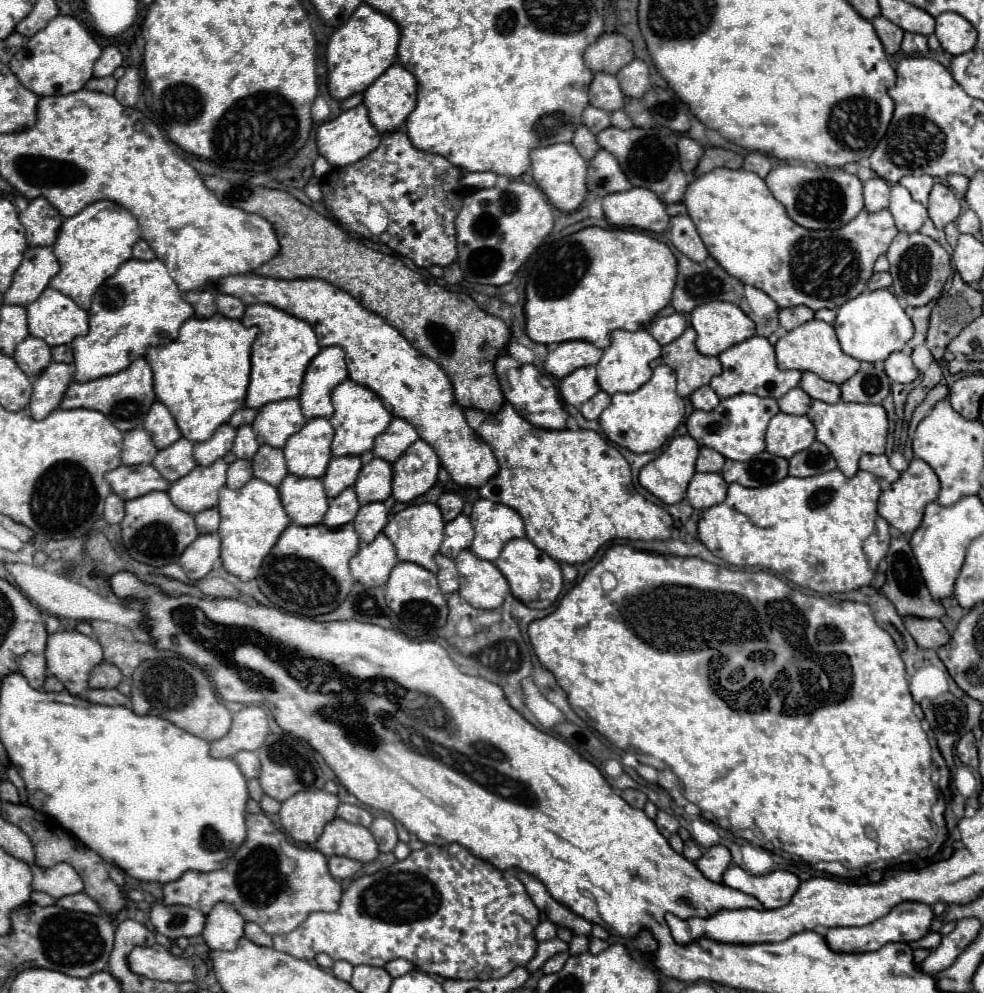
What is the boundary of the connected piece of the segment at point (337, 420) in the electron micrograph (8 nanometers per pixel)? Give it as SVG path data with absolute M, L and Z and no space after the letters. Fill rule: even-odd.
M349 378L343 380L331 396L333 402L333 416L329 418L331 426L335 428L335 436L333 436L333 444L331 444L331 452L333 456L345 456L345 454L363 454L367 450L373 448L373 440L375 436L379 436L383 430L387 430L389 422L391 422L391 412L385 410L385 406L381 404L379 396L373 390L367 390L365 386L359 386L355 382L351 382Z

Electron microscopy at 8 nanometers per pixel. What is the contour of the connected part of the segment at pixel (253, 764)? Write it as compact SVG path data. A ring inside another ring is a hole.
M239 752L233 756L233 760L237 762L247 780L259 776L259 756L255 752Z

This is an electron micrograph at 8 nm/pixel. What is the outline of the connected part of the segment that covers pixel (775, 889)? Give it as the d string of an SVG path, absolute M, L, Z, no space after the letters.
M731 866L723 874L723 884L755 896L765 908L781 908L791 902L793 894L799 890L801 880L787 870L775 870L765 876L753 876L739 866Z

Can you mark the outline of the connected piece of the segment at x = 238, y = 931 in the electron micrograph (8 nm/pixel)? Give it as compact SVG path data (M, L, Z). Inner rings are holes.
M219 902L219 906L207 914L203 938L211 950L235 950L239 938L243 936L243 928L243 916L231 904Z

